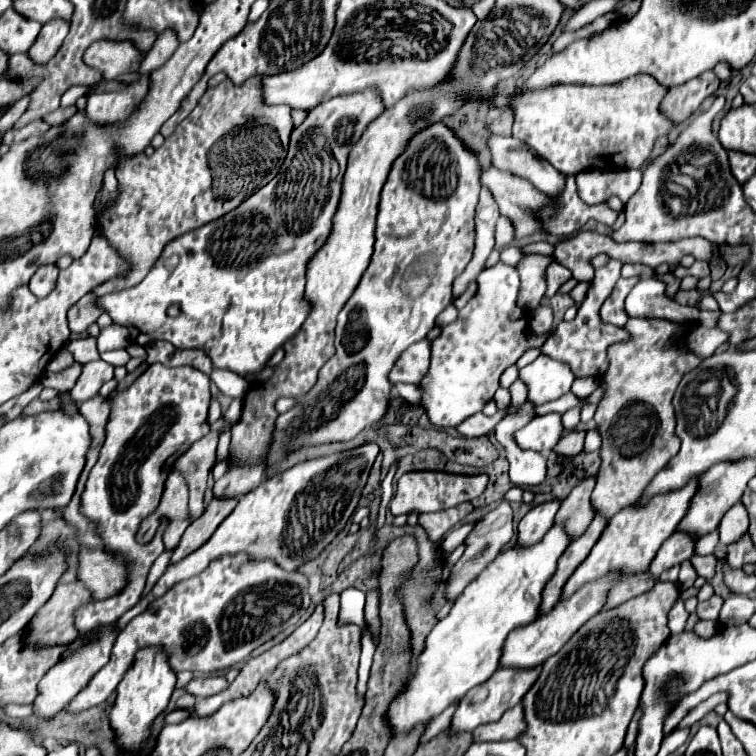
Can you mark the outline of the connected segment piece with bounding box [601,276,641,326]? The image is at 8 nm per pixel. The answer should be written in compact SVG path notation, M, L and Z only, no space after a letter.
M639 276L633 278L619 278L617 286L613 288L613 292L609 294L609 298L603 302L601 306L601 318L603 322L615 324L615 326L625 326L627 322L627 314L625 314L625 298L631 292L631 288L639 282Z

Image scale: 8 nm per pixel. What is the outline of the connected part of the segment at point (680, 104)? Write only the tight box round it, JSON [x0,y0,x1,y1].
[661,72,719,122]

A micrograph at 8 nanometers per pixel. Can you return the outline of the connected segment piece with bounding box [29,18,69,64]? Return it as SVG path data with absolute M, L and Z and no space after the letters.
M63 18L43 24L41 34L37 36L37 42L29 48L29 56L37 64L45 64L61 48L67 34L69 34L69 22L65 22Z

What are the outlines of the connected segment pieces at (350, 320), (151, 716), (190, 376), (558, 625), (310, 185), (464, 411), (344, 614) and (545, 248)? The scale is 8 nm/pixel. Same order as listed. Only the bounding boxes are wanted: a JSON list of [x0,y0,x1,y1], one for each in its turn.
[[267,122,481,466],[109,648,175,752],[75,364,209,634],[501,578,613,670],[97,90,383,376],[419,262,549,428],[339,588,366,636],[521,242,554,256]]

